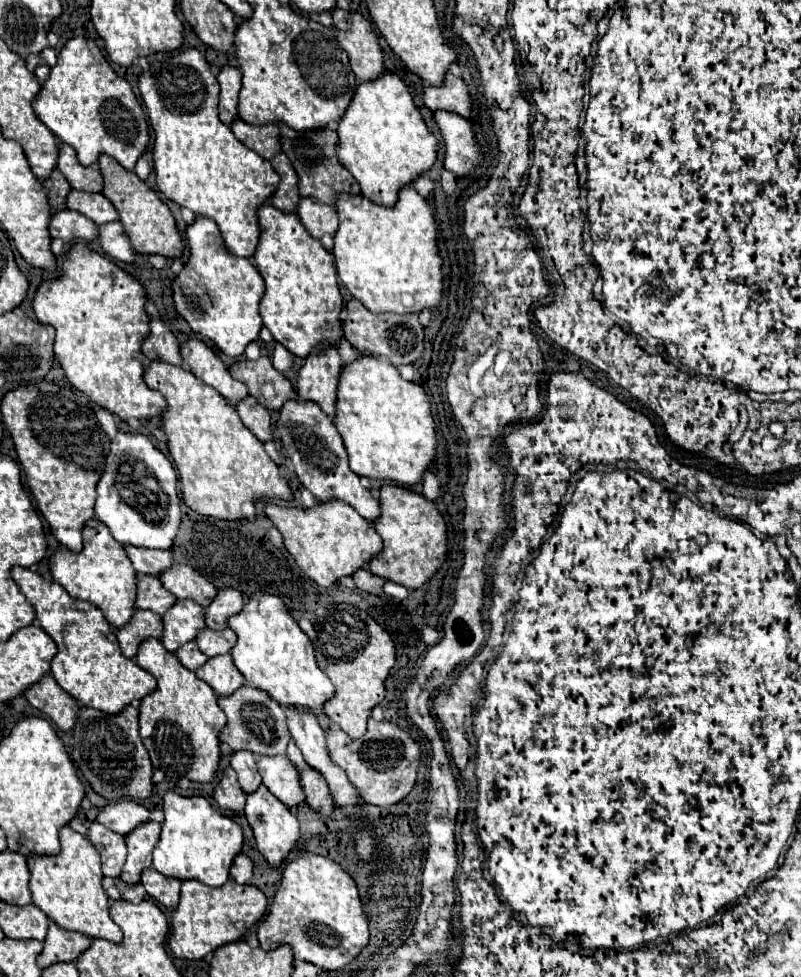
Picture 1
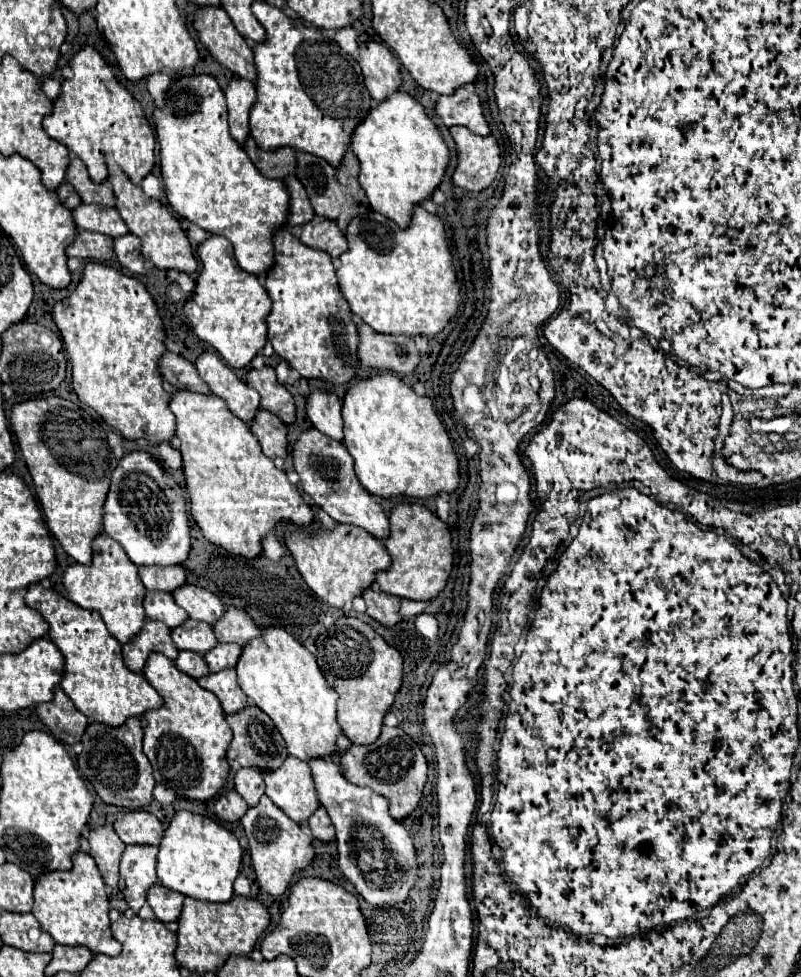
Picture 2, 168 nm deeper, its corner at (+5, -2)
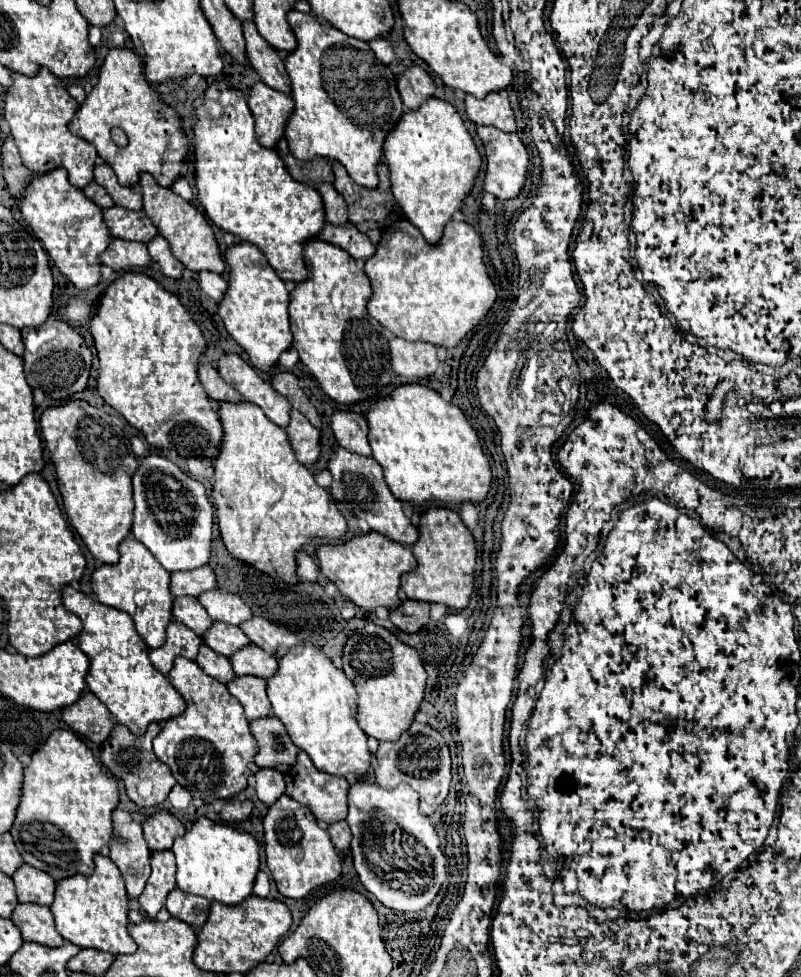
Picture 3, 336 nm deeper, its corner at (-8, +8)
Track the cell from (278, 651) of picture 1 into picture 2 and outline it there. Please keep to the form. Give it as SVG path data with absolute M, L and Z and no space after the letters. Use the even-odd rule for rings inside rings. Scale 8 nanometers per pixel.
M265 626L259 638L253 638L241 648L235 670L241 690L255 706L269 714L283 734L291 756L307 760L313 756L327 756L337 750L335 742L341 732L335 720L337 694L327 684L315 656L297 638L279 626Z

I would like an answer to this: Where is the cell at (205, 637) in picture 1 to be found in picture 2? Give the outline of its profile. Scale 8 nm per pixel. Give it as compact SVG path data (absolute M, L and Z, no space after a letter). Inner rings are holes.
M229 642L229 644L215 646L215 650L207 652L203 658L209 664L211 672L219 672L225 668L233 668L235 662L239 660L239 654L241 654L241 646L235 646L235 642Z

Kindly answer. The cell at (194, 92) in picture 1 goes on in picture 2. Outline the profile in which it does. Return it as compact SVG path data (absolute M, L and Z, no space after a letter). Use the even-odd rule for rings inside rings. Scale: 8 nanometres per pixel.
M191 74L175 78L165 94L165 106L155 106L153 122L157 130L159 156L161 156L161 178L165 184L165 198L169 206L189 222L195 222L209 234L225 236L233 248L239 266L251 274L265 274L273 264L273 230L283 226L289 208L289 192L281 180L271 180L259 174L243 146L235 142L227 126L225 96L217 80L209 74Z

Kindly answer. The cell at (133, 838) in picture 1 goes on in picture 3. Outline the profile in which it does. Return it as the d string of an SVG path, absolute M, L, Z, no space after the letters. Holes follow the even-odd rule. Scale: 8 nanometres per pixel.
M170 850L152 852L150 862L152 862L152 874L138 902L142 910L154 920L156 914L164 908L166 896L176 888L176 862Z

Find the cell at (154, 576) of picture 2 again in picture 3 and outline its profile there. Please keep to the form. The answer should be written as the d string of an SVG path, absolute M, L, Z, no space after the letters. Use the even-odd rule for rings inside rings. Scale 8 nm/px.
M202 566L196 570L188 570L188 572L174 572L172 582L170 582L170 590L174 596L198 598L200 594L214 590L214 588L218 586L216 586L214 570L210 566Z

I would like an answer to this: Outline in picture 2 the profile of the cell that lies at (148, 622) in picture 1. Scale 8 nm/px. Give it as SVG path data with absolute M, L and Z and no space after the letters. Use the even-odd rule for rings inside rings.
M145 620L143 630L131 642L123 644L123 660L129 670L139 672L151 652L161 652L171 660L175 660L179 654L171 642L169 628L163 626L163 622Z

